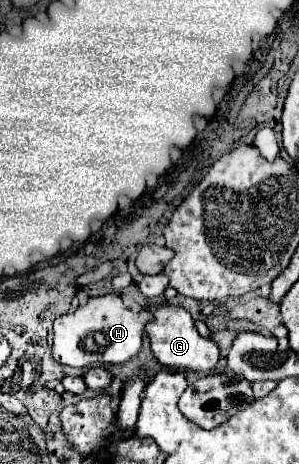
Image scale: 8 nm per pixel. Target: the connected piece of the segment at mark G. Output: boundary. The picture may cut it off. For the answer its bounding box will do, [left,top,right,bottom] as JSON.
[146,303,218,371]

